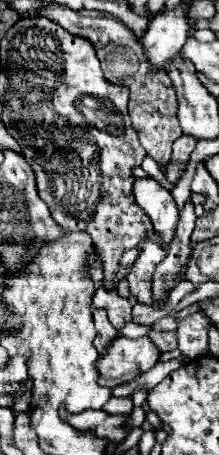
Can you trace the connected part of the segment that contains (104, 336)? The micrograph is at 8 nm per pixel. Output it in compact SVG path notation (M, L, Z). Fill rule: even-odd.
M94 309L94 323L96 323L96 339L94 339L94 347L98 349L100 357L106 355L106 349L108 345L118 337L116 329L112 327L112 323L108 321L106 313L102 309Z

